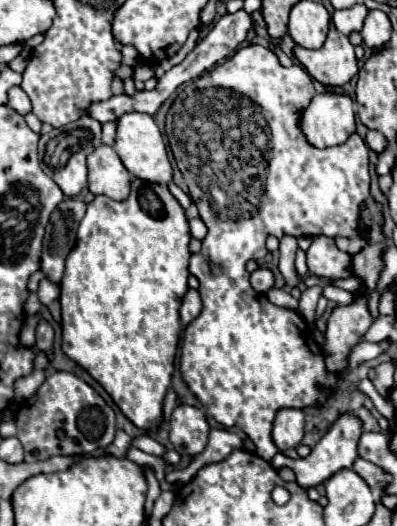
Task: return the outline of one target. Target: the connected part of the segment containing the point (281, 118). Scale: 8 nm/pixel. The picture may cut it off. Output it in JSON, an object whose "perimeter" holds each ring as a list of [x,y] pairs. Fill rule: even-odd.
{"perimeter":[[[331,26],[325,44],[319,50],[307,50],[295,44],[293,56],[307,72],[297,64],[293,64],[291,68],[283,68],[279,64],[279,58],[269,48],[258,44],[237,50],[223,64],[215,66],[211,72],[205,72],[201,78],[181,88],[165,123],[166,130],[179,126],[189,128],[189,124],[195,124],[197,134],[191,134],[191,142],[207,146],[207,160],[201,160],[203,166],[197,168],[201,170],[199,174],[193,172],[191,164],[187,162],[189,152],[183,152],[181,146],[175,152],[177,166],[183,172],[189,192],[197,192],[193,194],[193,200],[199,206],[201,220],[209,228],[203,240],[203,248],[197,254],[191,254],[189,264],[189,272],[199,280],[203,310],[191,324],[187,324],[183,332],[181,374],[189,390],[205,404],[207,414],[213,416],[225,428],[241,428],[255,444],[255,454],[259,454],[267,462],[279,452],[271,438],[271,426],[277,410],[283,406],[305,408],[315,404],[321,396],[321,386],[327,378],[327,372],[323,364],[323,354],[307,322],[295,310],[291,310],[289,314],[287,308],[279,308],[271,304],[263,294],[257,294],[249,284],[249,272],[245,270],[245,262],[259,260],[267,254],[265,240],[269,234],[277,238],[285,234],[291,234],[295,238],[313,238],[319,234],[329,238],[339,234],[347,238],[357,238],[359,206],[371,196],[369,148],[365,146],[359,134],[349,136],[349,140],[341,146],[321,150],[305,140],[299,126],[301,108],[307,108],[307,104],[315,96],[311,78],[315,78],[323,86],[345,86],[357,74],[359,62],[353,54],[353,44],[345,34]]]}

